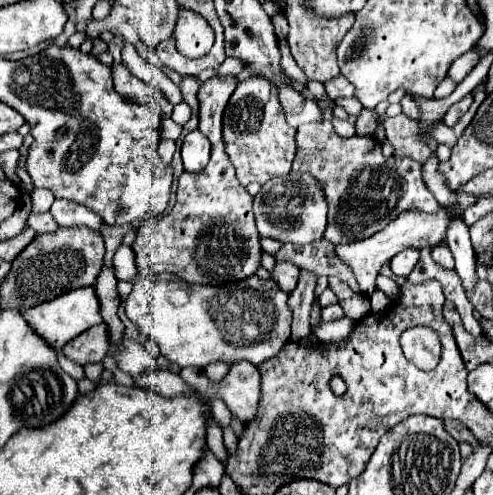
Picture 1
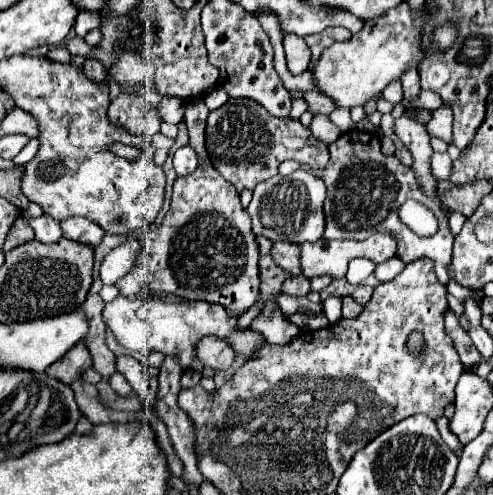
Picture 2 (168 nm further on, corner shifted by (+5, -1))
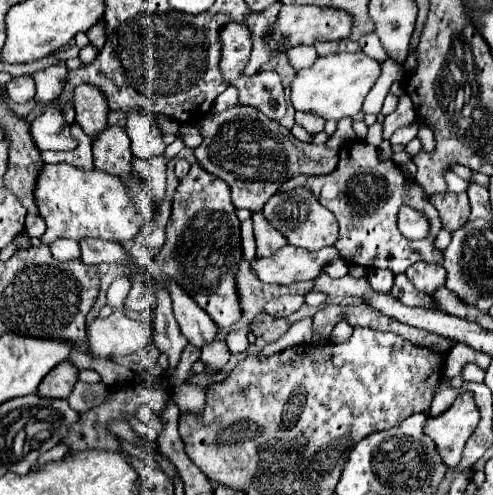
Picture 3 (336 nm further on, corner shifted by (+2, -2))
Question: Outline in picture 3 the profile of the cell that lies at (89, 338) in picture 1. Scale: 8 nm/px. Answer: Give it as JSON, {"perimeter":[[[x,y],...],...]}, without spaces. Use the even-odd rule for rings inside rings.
{"perimeter":[[[73,362],[57,364],[39,384],[37,392],[47,398],[67,398],[79,380],[79,370],[73,366]]]}

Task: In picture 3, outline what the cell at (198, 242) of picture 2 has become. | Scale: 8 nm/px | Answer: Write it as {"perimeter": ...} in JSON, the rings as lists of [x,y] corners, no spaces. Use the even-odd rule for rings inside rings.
{"perimeter":[[[197,162],[189,174],[179,180],[173,194],[171,218],[165,228],[165,244],[155,256],[153,264],[145,270],[137,270],[131,278],[131,290],[125,298],[125,308],[135,312],[151,312],[157,306],[157,290],[167,290],[167,280],[179,284],[221,328],[227,330],[241,320],[243,310],[237,290],[237,270],[243,262],[241,246],[241,222],[231,202],[231,190],[227,182],[205,172]],[[145,276],[155,278],[153,284],[145,282]]]}

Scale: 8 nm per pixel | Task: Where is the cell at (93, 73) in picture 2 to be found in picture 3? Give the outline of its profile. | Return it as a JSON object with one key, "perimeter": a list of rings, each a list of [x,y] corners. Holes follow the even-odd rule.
{"perimeter":[[[79,84],[73,88],[73,102],[79,126],[85,134],[95,138],[95,132],[107,126],[109,104],[105,94],[95,84]]]}

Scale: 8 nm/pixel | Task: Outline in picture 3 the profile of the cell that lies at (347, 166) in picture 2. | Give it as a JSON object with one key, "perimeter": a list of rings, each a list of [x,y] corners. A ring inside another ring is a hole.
{"perimeter":[[[361,140],[351,142],[339,150],[339,164],[335,172],[323,176],[298,174],[288,179],[281,190],[293,190],[299,184],[311,188],[315,196],[319,196],[321,204],[335,214],[339,230],[347,230],[347,256],[361,252],[361,258],[347,258],[347,262],[365,268],[391,268],[395,274],[405,272],[417,260],[443,264],[443,252],[435,248],[435,238],[443,228],[439,212],[417,182],[407,182],[405,174],[393,160],[379,158],[379,150],[375,146]],[[401,204],[409,204],[429,216],[431,232],[425,240],[409,240],[399,232],[397,210]]]}

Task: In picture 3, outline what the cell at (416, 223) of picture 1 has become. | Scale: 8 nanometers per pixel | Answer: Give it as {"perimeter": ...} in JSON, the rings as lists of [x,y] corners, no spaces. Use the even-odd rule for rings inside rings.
{"perimeter":[[[291,244],[283,246],[269,258],[253,260],[253,270],[259,280],[269,284],[293,284],[299,280],[315,280],[327,264],[343,258],[335,246],[321,248],[317,252],[307,252],[305,248],[295,248]]]}

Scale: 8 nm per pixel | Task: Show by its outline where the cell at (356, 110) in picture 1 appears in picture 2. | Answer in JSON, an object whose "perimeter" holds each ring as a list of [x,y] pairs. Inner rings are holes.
{"perimeter":[[[306,91],[304,93],[304,101],[308,105],[308,111],[312,115],[328,115],[330,111],[334,111],[336,107],[332,105],[332,99],[320,95],[318,91]]]}

